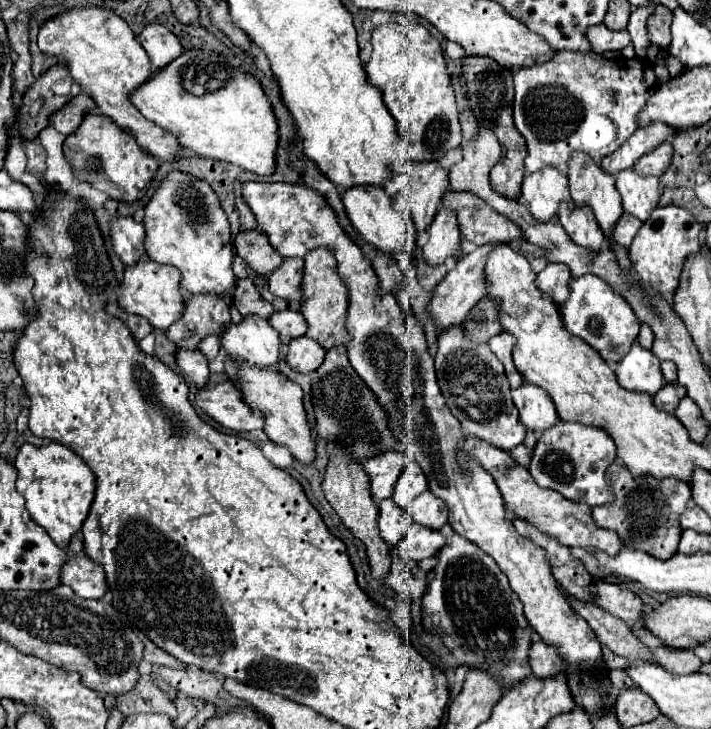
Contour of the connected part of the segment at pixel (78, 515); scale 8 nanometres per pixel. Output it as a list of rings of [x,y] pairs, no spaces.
[[[24,443],[16,457],[16,489],[26,499],[30,517],[52,537],[52,541],[66,549],[70,539],[80,531],[88,509],[94,501],[94,475],[84,461],[60,443],[34,447]]]

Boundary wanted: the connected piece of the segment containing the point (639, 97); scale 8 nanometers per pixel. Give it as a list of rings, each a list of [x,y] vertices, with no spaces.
[[[558,51],[548,63],[518,69],[514,73],[514,123],[526,139],[526,171],[554,165],[566,173],[572,151],[584,151],[598,161],[614,153],[638,129],[636,117],[658,87],[648,59],[644,65],[638,59],[612,61],[590,51]]]

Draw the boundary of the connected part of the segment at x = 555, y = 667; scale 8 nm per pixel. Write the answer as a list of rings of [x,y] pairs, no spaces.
[[[536,641],[530,645],[530,667],[532,667],[534,675],[538,675],[538,677],[554,675],[562,669],[562,665],[564,665],[564,661],[554,645],[548,645],[542,641]]]

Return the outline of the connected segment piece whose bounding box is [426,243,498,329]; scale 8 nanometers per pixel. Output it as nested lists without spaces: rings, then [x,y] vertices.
[[[490,243],[490,245],[482,245],[478,249],[474,249],[470,255],[464,255],[456,261],[456,267],[452,271],[448,271],[446,279],[434,289],[434,297],[430,301],[430,305],[426,307],[428,315],[436,321],[438,329],[446,329],[452,325],[460,325],[466,317],[466,313],[488,293],[488,279],[486,279],[486,259],[488,253],[496,247],[498,243]]]

